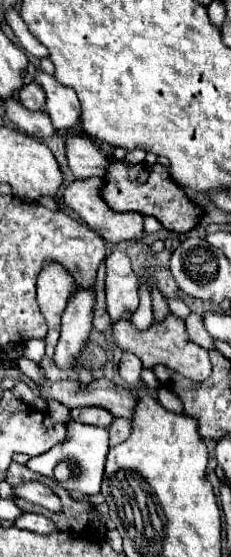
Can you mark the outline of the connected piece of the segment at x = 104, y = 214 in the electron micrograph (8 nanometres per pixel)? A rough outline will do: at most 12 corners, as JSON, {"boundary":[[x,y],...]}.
{"boundary":[[101,178],[75,180],[63,202],[103,240],[139,240],[143,216],[115,212]]}

